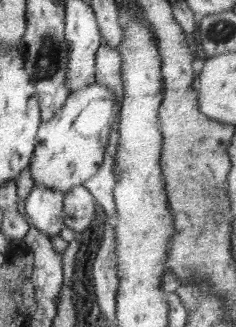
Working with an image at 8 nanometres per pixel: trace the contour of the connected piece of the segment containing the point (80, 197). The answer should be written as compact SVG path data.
M83 185L73 187L64 194L63 208L64 227L72 229L76 234L87 234L98 208L88 189Z

